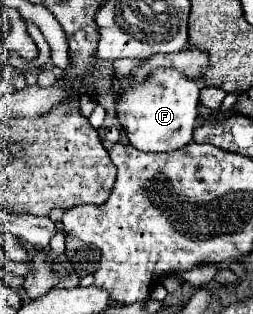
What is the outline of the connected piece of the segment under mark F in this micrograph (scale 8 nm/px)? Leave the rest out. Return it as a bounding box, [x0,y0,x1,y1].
[116,68,200,152]

